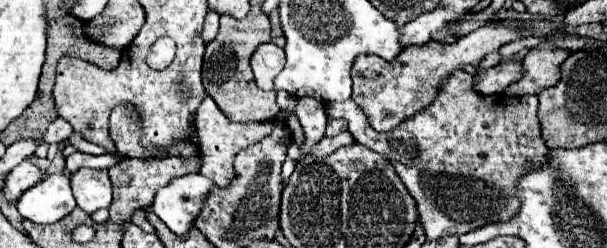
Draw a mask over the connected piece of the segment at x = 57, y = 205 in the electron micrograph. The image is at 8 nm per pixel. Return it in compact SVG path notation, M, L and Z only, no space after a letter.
M48 175L34 187L26 189L18 197L16 207L24 219L34 223L60 221L76 207L70 179L66 175Z

